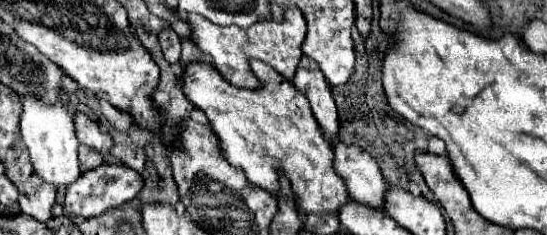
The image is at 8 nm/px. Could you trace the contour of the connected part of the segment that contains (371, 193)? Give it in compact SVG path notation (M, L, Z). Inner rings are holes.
M334 144L334 168L344 178L350 198L376 210L384 210L388 184L384 182L376 160L358 146Z

